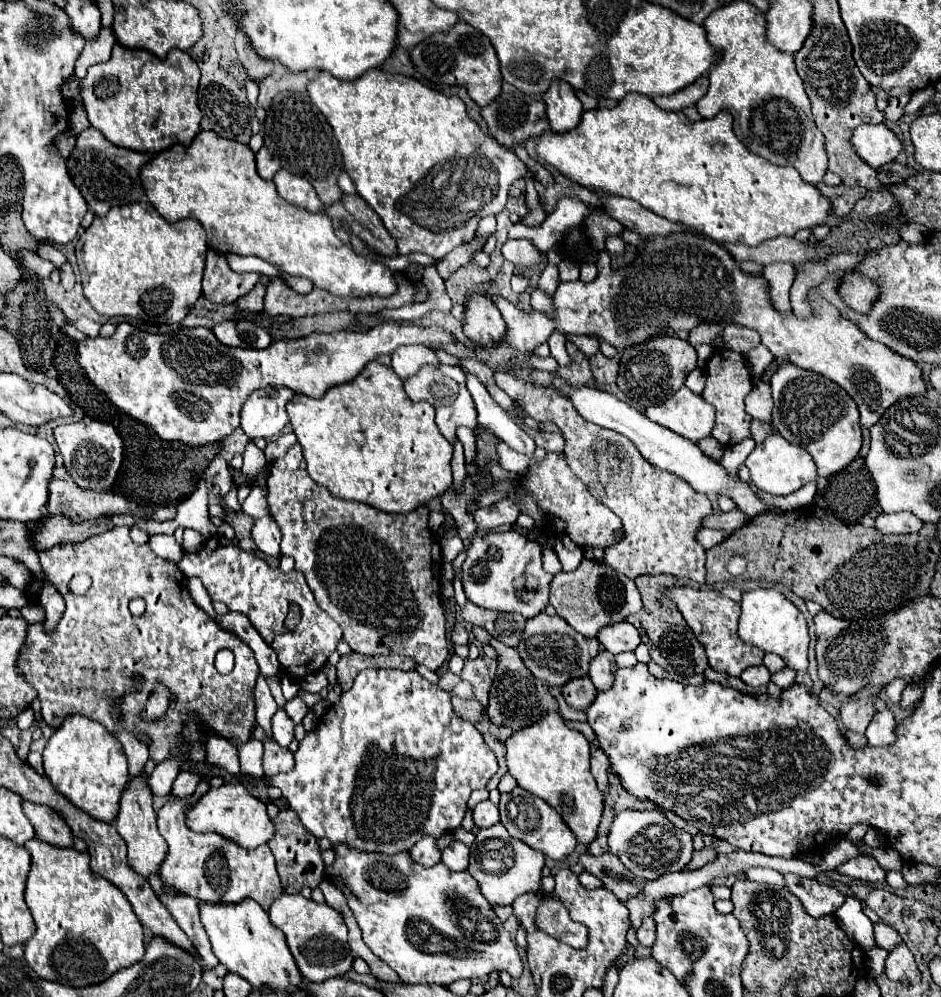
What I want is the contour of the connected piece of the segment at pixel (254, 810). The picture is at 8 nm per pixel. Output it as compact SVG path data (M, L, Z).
M240 783L210 789L200 803L188 811L188 825L194 827L194 831L216 831L246 849L256 849L274 837L274 823L266 813L266 803L246 793L246 787Z

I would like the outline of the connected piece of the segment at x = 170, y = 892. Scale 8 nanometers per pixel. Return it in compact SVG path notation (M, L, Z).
M152 873L148 875L148 883L154 889L156 897L164 903L164 907L170 911L170 915L174 917L174 921L180 925L180 929L188 935L188 939L194 943L196 951L200 953L204 967L206 969L214 969L218 965L218 959L212 955L210 951L210 943L208 943L208 935L200 923L198 917L198 907L196 907L196 899L176 891L174 887L166 885L160 879L160 873Z

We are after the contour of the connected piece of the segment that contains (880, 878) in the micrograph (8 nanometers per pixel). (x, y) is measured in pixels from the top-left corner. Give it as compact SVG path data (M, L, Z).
M862 855L862 857L850 859L848 863L838 867L838 873L848 875L852 879L868 881L868 883L884 883L886 881L886 871L870 855Z

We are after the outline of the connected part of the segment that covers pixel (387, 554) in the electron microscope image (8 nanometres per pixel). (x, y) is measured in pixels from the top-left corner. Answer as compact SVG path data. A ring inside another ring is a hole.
M298 443L292 445L284 457L272 461L266 491L270 515L282 531L282 555L294 559L296 569L304 573L308 587L316 597L316 603L342 627L344 641L352 651L364 655L398 653L436 671L448 657L448 639L446 617L440 605L442 549L428 527L430 511L420 505L408 515L388 515L364 503L336 499L336 495L324 491L324 487L312 483Z

